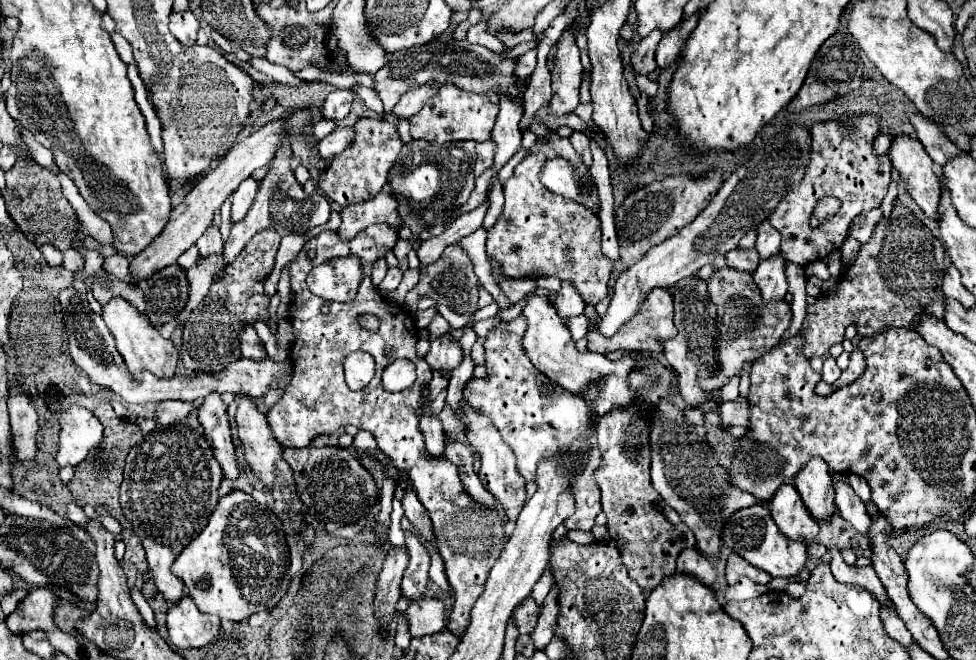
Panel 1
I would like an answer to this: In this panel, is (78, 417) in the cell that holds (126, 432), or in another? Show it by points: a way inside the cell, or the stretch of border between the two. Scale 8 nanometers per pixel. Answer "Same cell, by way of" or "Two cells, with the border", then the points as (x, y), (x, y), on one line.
Two cells, with the border (73, 466), (81, 463), (85, 456), (88, 456), (89, 452), (96, 448), (101, 443), (101, 440), (103, 440), (103, 425), (93, 414), (93, 410)

